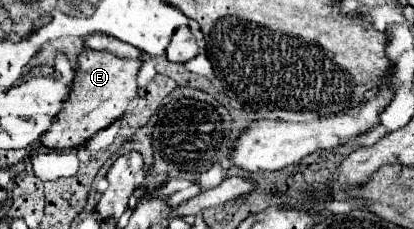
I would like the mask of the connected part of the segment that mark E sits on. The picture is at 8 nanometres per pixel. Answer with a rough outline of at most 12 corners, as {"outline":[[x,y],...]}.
{"outline":[[83,49],[75,87],[41,135],[79,147],[137,97],[145,57]]}

